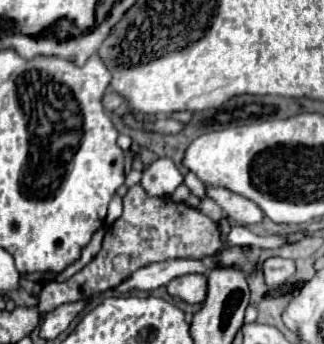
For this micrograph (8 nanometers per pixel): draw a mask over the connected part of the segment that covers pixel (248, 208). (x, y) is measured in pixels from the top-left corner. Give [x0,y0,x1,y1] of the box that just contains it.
[207,188,263,226]

